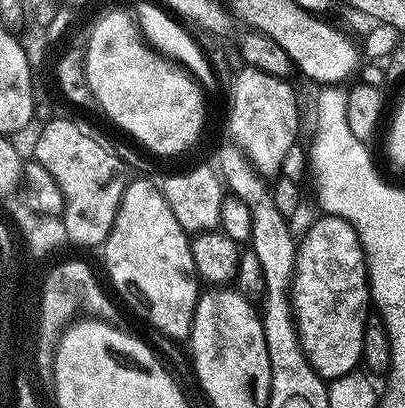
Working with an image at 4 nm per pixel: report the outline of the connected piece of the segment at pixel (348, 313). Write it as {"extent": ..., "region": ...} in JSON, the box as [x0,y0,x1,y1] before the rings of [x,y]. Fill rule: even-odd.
{"extent":[295,214,371,382],"region":[[[328,214],[321,216],[322,220],[317,221],[313,228],[309,229],[305,237],[300,237],[297,245],[297,271],[295,273],[295,319],[301,334],[301,345],[305,351],[305,356],[311,362],[311,366],[321,375],[321,379],[330,382],[341,375],[347,375],[349,372],[358,371],[359,365],[362,363],[364,354],[364,330],[365,324],[371,315],[371,297],[369,295],[369,271],[365,268],[365,251],[359,242],[359,234],[355,234],[355,230],[343,218],[338,216],[330,216]]]}

